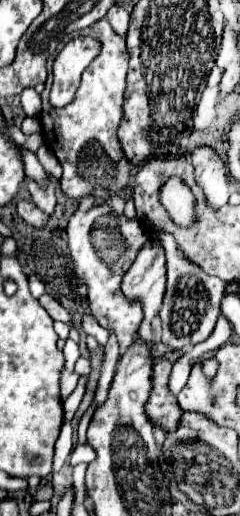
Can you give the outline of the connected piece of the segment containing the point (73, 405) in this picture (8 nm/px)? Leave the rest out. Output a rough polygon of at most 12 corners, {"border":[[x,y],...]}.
{"border":[[86,378],[64,402],[64,422],[70,422],[82,402]]}

